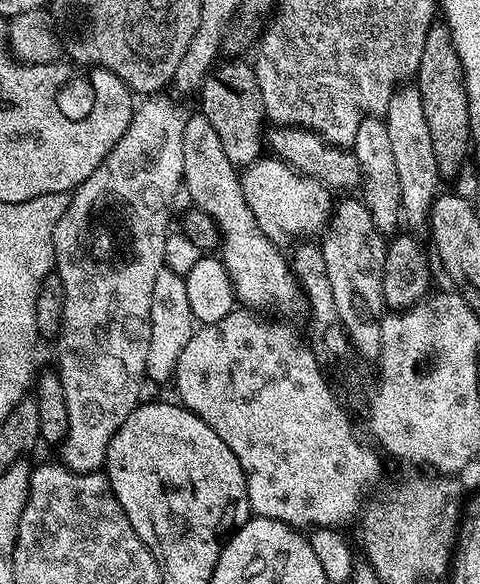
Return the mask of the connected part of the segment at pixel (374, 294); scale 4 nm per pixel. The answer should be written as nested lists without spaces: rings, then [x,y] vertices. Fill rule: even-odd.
[[[358,198],[341,202],[331,212],[329,222],[321,235],[330,288],[341,325],[347,331],[350,346],[363,359],[378,360],[381,353],[381,320],[385,314],[383,302],[383,274],[388,240],[373,225],[367,206]]]

